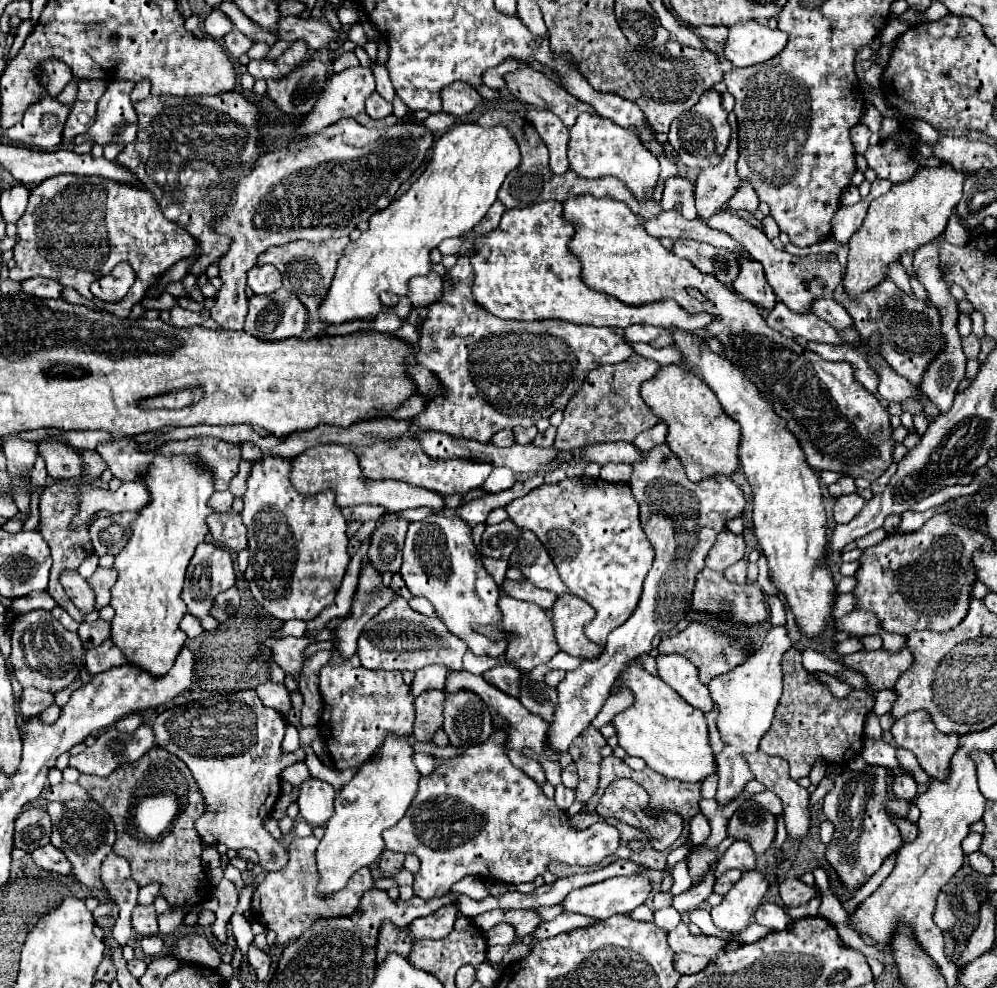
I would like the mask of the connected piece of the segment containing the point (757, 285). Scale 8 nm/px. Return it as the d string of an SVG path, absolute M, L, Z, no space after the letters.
M739 259L739 265L741 265L741 273L733 283L735 293L745 297L747 301L751 301L753 305L759 305L761 309L771 311L777 303L777 297L765 279L761 263L749 261L749 259Z

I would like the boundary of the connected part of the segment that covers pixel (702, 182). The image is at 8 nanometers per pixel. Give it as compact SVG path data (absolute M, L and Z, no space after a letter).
M729 113L729 123L733 129L731 145L727 149L725 159L711 169L701 171L697 185L695 185L695 203L697 203L697 217L701 221L709 219L717 209L721 209L741 185L737 175L737 157L739 157L739 143L737 143L737 123L735 115Z

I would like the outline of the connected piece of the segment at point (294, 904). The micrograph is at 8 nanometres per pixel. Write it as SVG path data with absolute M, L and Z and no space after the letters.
M295 837L289 845L289 863L273 873L267 873L267 877L263 879L261 885L257 885L253 899L251 899L251 911L253 917L265 927L277 933L275 939L275 947L285 947L289 945L293 939L299 939L317 919L333 919L333 917L349 917L357 911L361 895L369 889L375 889L375 881L371 877L371 871L368 867L363 867L355 875L351 881L348 881L347 887L339 893L333 893L325 899L319 899L315 895L315 887L317 887L317 867L315 867L315 849L319 845L319 839L311 837Z

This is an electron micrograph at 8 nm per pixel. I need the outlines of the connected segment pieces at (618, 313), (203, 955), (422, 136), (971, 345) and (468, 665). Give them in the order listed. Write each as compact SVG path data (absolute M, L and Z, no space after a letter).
M545 201L527 209L509 209L503 213L503 219L495 231L487 235L467 231L463 235L477 247L477 253L471 259L475 269L473 295L485 311L501 319L563 319L575 325L595 327L629 327L633 323L645 323L665 329L677 327L697 331L713 323L713 315L691 315L671 299L663 299L661 303L645 303L645 307L629 307L611 295L585 287L581 279L581 263L567 251L567 243L575 229L563 219L561 209L561 203L557 201Z
M199 935L179 939L177 945L173 947L171 955L179 957L179 959L193 961L193 963L209 967L209 969L217 969L221 963L221 955L209 945L209 941L205 937L199 937Z
M347 117L329 125L317 135L309 135L283 149L263 153L257 159L257 165L253 165L253 171L231 187L231 201L227 205L225 217L213 219L213 231L229 237L231 247L227 255L219 259L219 275L223 279L223 287L217 293L211 317L223 329L243 329L243 321L247 315L247 271L255 265L259 253L263 253L271 245L281 245L297 239L319 243L351 235L351 231L357 229L361 221L367 221L373 213L385 209L393 201L401 183L407 181L415 173L415 169L423 165L431 145L433 131L429 131L415 119L399 121L391 129L367 129L355 119Z
M973 333L963 339L963 353L965 353L967 361L969 361L969 359L977 359L979 349L981 349L981 341L979 341Z
M467 651L465 657L463 657L463 671L481 675L483 671L487 671L487 669L499 665L499 663L503 663L503 659L493 659L493 657L485 657L485 655L473 655L471 651Z

